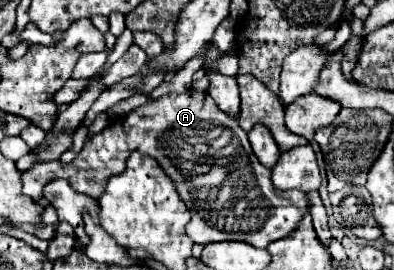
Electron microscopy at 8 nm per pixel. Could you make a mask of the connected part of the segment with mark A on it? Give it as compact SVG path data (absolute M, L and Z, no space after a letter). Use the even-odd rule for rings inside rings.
M186 91L180 95L166 95L162 99L150 101L132 113L128 113L122 119L116 119L114 125L108 125L102 133L94 135L90 141L86 141L84 149L76 155L76 159L68 165L62 165L60 161L54 163L36 163L32 169L22 173L22 192L32 199L42 197L42 187L56 177L68 179L70 187L78 193L84 193L92 199L98 199L102 191L106 189L106 183L112 175L118 175L126 167L126 159L132 151L146 153L154 157L160 167L168 173L168 177L174 181L178 187L178 193L186 207L192 213L192 219L186 227L188 237L194 243L208 245L208 243L218 243L218 241L244 241L254 247L266 247L272 241L284 239L292 235L302 217L310 213L310 199L304 191L276 191L272 181L270 181L270 169L266 169L262 163L258 163L256 155L252 153L252 147L248 143L246 131L240 129L236 119L230 119L228 115L222 115L214 99L204 93L204 91Z

